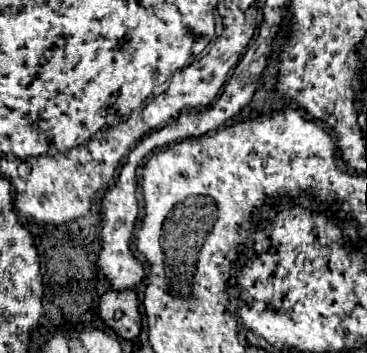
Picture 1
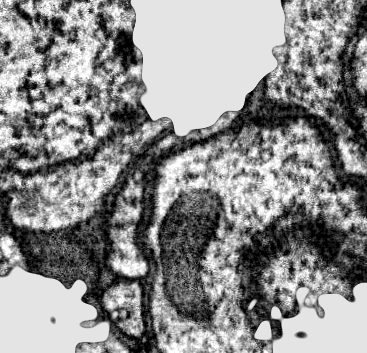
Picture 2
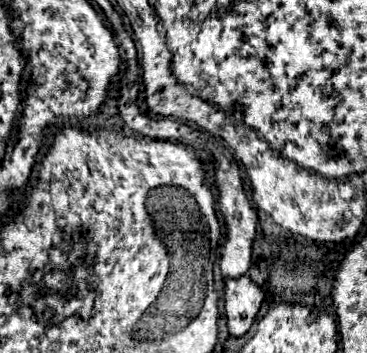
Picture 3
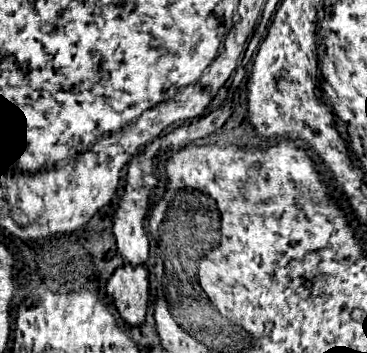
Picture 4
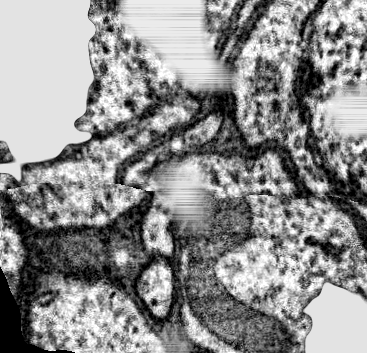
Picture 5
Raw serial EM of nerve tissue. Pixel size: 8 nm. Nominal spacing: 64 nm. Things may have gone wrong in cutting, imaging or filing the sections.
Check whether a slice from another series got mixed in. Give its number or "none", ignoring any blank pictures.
none

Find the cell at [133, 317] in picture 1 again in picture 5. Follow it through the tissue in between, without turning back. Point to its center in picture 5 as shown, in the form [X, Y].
[157, 288]

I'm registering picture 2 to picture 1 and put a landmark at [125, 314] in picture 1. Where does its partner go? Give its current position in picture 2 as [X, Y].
[128, 317]

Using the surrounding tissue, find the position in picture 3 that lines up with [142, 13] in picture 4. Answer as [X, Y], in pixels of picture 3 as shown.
[227, 13]

